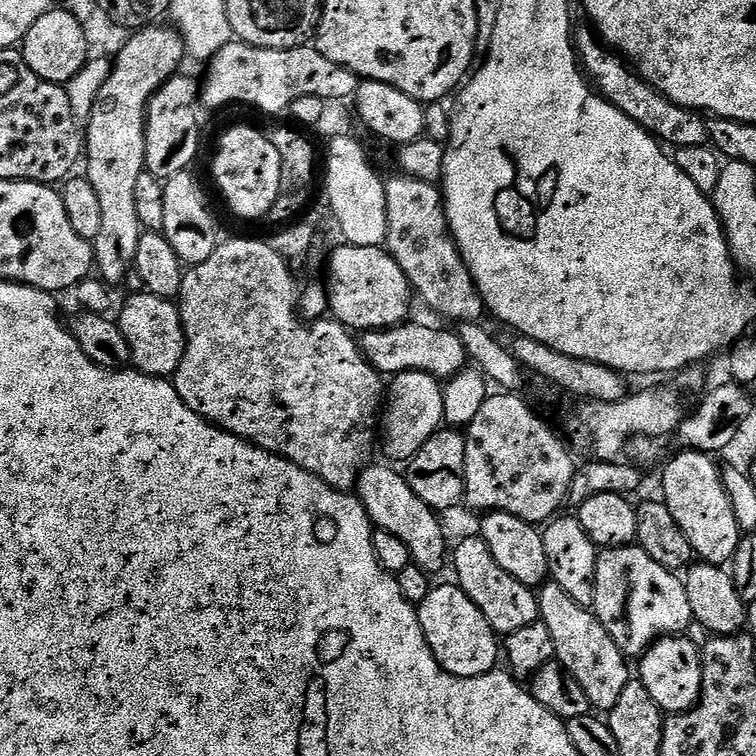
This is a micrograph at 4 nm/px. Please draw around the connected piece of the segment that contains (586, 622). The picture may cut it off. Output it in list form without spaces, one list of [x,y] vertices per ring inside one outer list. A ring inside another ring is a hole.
[[[551,582],[545,583],[539,589],[538,599],[540,619],[546,626],[550,626],[550,635],[554,638],[556,659],[562,666],[566,666],[566,670],[570,670],[570,674],[574,674],[574,678],[578,678],[593,709],[612,709],[618,698],[622,698],[622,690],[626,690],[630,679],[629,661],[624,652],[618,650],[614,638],[610,638],[606,626],[602,626],[595,611],[574,602],[574,598],[570,598],[570,594],[562,590],[562,586]]]

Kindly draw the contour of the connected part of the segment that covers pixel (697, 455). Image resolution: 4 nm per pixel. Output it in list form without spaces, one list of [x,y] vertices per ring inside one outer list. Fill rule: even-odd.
[[[680,450],[677,453],[664,468],[663,503],[674,514],[674,522],[682,526],[686,538],[690,538],[693,553],[703,563],[727,565],[738,550],[742,533],[722,486],[717,461],[706,452]]]

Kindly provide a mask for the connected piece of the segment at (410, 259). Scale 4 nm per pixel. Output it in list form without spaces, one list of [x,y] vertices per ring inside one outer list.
[[[399,174],[388,176],[386,190],[386,218],[388,219],[387,251],[398,262],[398,266],[406,274],[413,293],[426,300],[430,307],[444,316],[456,319],[456,322],[480,322],[486,316],[484,298],[476,289],[474,278],[462,258],[456,245],[456,239],[448,225],[448,215],[444,209],[444,198],[441,189],[435,184],[420,180],[417,176]]]

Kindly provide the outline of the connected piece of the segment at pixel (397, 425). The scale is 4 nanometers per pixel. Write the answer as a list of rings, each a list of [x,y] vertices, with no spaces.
[[[406,371],[397,373],[389,383],[388,397],[382,416],[382,448],[387,459],[394,462],[407,462],[426,444],[435,432],[441,429],[444,421],[444,390],[441,381],[428,372]]]

